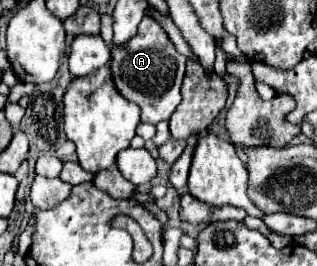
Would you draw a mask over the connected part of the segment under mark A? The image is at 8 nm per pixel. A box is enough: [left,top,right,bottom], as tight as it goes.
[111,17,185,125]

